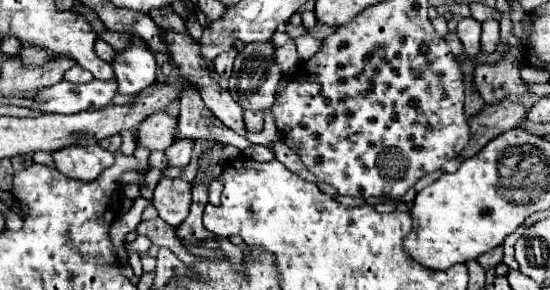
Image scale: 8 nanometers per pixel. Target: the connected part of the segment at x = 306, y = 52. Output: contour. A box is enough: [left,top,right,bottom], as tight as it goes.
[296,34,322,60]

